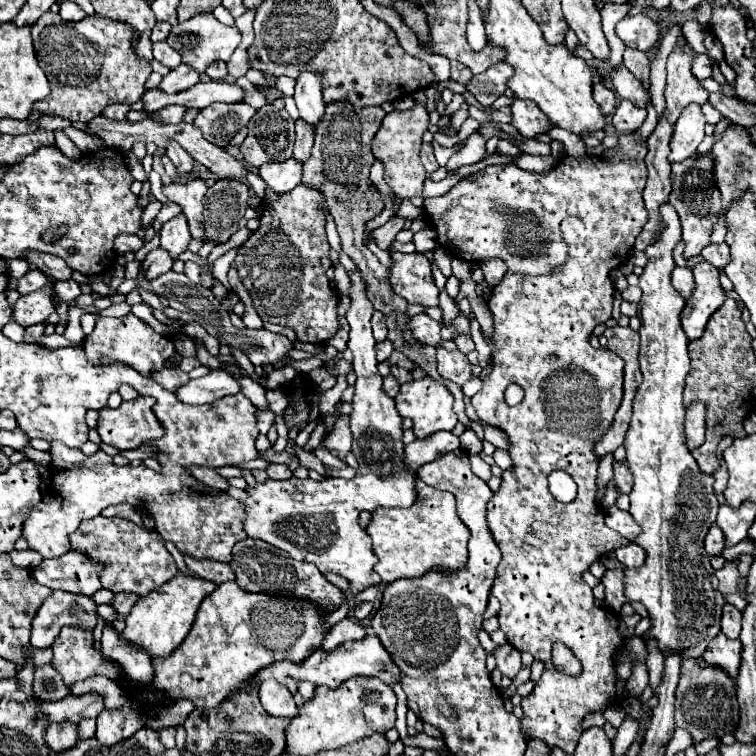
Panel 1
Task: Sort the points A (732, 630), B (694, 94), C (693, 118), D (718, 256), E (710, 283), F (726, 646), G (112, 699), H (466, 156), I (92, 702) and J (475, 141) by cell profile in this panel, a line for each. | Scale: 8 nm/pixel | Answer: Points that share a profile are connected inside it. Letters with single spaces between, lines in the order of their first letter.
A
B
C
D
E
F
G
H J
I

